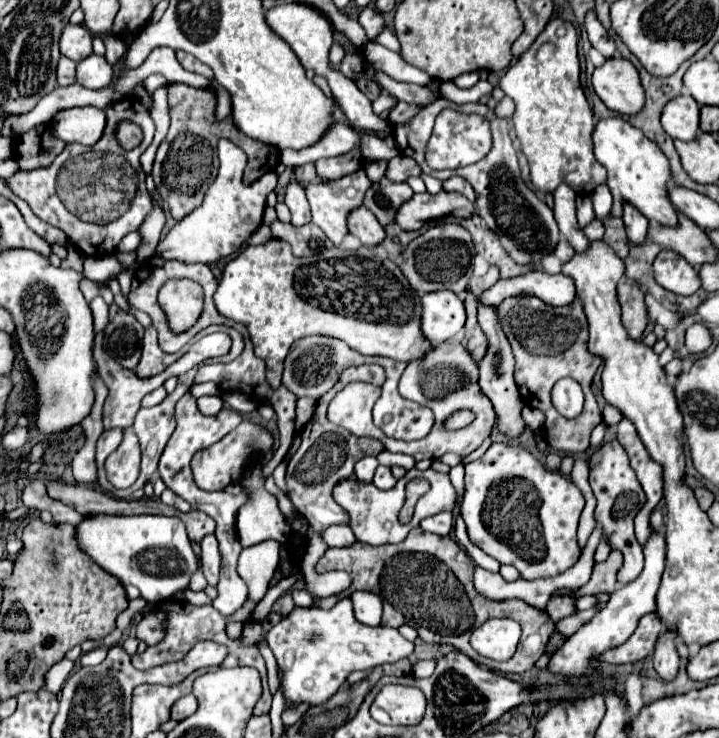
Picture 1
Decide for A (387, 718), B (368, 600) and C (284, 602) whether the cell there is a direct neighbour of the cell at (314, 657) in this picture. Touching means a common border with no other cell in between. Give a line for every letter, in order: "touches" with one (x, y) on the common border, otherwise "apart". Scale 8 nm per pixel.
A: apart
B: touches (359, 620)
C: touches (290, 612)

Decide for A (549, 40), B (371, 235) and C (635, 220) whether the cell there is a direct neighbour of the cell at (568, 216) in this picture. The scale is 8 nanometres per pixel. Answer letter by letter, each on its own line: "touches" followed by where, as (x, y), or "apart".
A: touches (568, 185)
B: apart
C: apart

